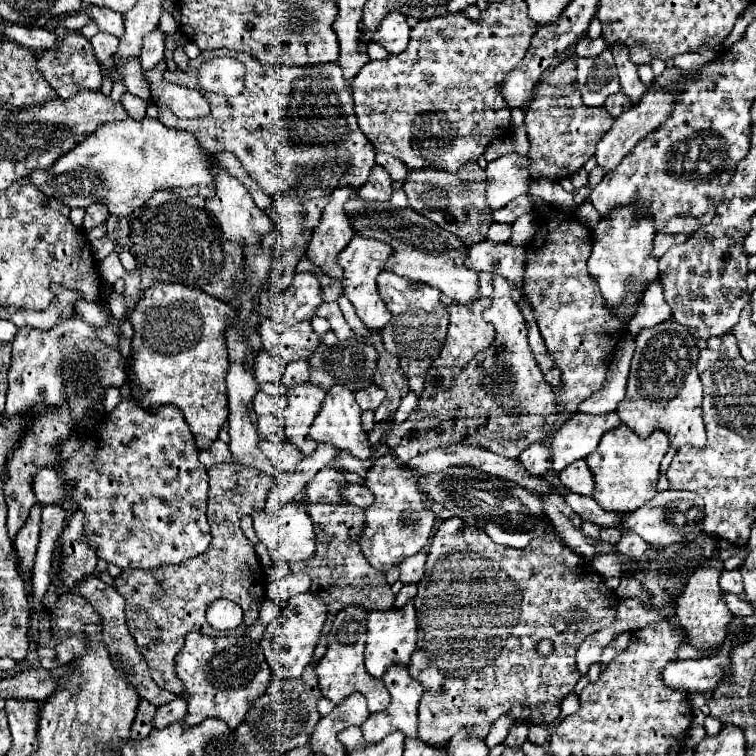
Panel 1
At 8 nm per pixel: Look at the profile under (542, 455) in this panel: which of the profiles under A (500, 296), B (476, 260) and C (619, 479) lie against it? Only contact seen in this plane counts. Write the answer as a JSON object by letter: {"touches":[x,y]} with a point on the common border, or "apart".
{"A":{"touches":[528,446]},"B":"apart","C":"apart"}

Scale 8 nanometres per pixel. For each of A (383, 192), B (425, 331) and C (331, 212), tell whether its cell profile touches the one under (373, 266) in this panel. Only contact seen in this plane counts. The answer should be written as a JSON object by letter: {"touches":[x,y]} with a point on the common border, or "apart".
{"A":"apart","B":{"touches":[383,300]},"C":{"touches":[340,253]}}

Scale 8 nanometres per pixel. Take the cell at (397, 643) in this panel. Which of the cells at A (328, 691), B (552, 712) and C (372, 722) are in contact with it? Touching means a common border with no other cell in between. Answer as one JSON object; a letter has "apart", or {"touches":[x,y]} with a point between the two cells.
{"A":{"touches":[364,651]},"B":{"touches":[417,632]},"C":{"touches":[393,664]}}

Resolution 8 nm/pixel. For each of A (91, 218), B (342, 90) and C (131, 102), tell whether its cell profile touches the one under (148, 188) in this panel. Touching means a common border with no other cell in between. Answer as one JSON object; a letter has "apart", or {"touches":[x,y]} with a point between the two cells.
{"A":{"touches":[101,203]},"B":{"touches":[185,131]},"C":{"touches":[135,118]}}

